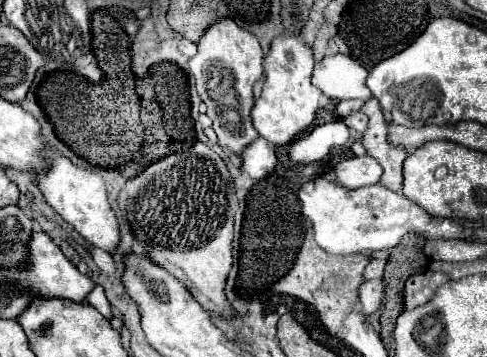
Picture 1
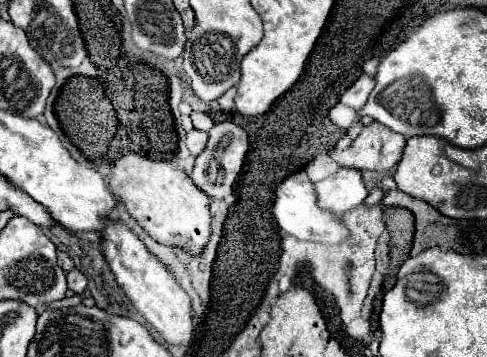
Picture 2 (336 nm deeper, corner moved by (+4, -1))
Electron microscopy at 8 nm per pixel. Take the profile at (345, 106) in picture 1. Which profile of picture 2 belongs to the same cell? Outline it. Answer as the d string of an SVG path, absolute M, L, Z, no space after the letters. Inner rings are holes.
M361 74L359 80L341 94L339 102L345 104L345 106L351 106L355 110L361 110L365 106L367 98L369 98L373 86L375 86L375 78L373 76L367 76L367 74Z

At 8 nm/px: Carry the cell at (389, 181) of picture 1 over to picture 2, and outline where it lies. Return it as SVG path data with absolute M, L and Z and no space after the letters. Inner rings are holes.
M371 122L369 126L363 126L351 148L333 150L329 154L341 166L393 174L397 162L401 160L405 142L405 136L393 132L379 122Z

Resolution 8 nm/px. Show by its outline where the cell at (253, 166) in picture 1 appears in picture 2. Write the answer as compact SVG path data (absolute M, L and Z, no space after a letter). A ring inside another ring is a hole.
M225 120L225 122L219 122L215 124L211 130L209 130L209 140L207 140L207 146L205 150L195 158L195 166L189 174L189 178L193 180L193 184L203 190L211 200L221 200L225 198L227 194L233 192L233 182L237 178L237 174L241 172L243 168L243 162L245 162L245 154L249 150L249 136L247 132L237 126L235 122L231 120Z

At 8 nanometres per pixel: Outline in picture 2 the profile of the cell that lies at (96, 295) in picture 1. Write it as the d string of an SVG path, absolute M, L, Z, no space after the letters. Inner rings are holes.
M73 268L71 272L67 272L67 286L69 286L69 290L73 290L75 294L81 294L81 292L87 288L87 278L85 278L77 268Z

